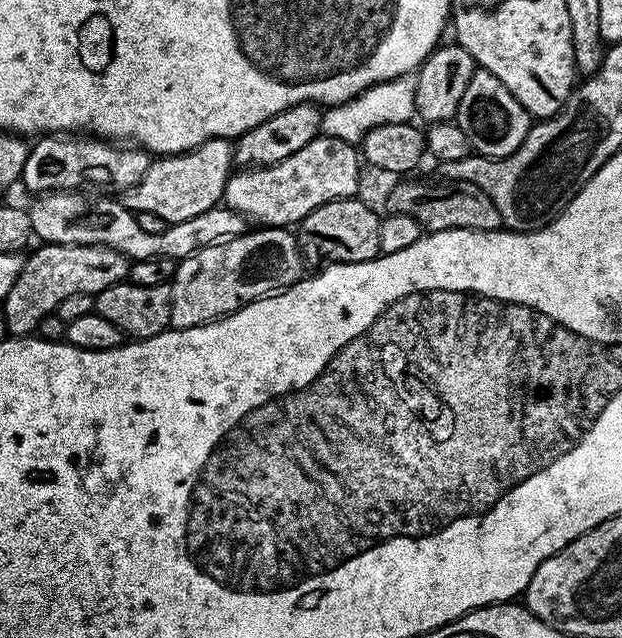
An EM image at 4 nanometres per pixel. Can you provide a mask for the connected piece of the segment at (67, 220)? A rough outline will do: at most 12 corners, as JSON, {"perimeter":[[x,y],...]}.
{"perimeter":[[42,193],[27,206],[45,245],[105,245],[174,262],[241,237],[221,203],[150,235],[116,199]]}

